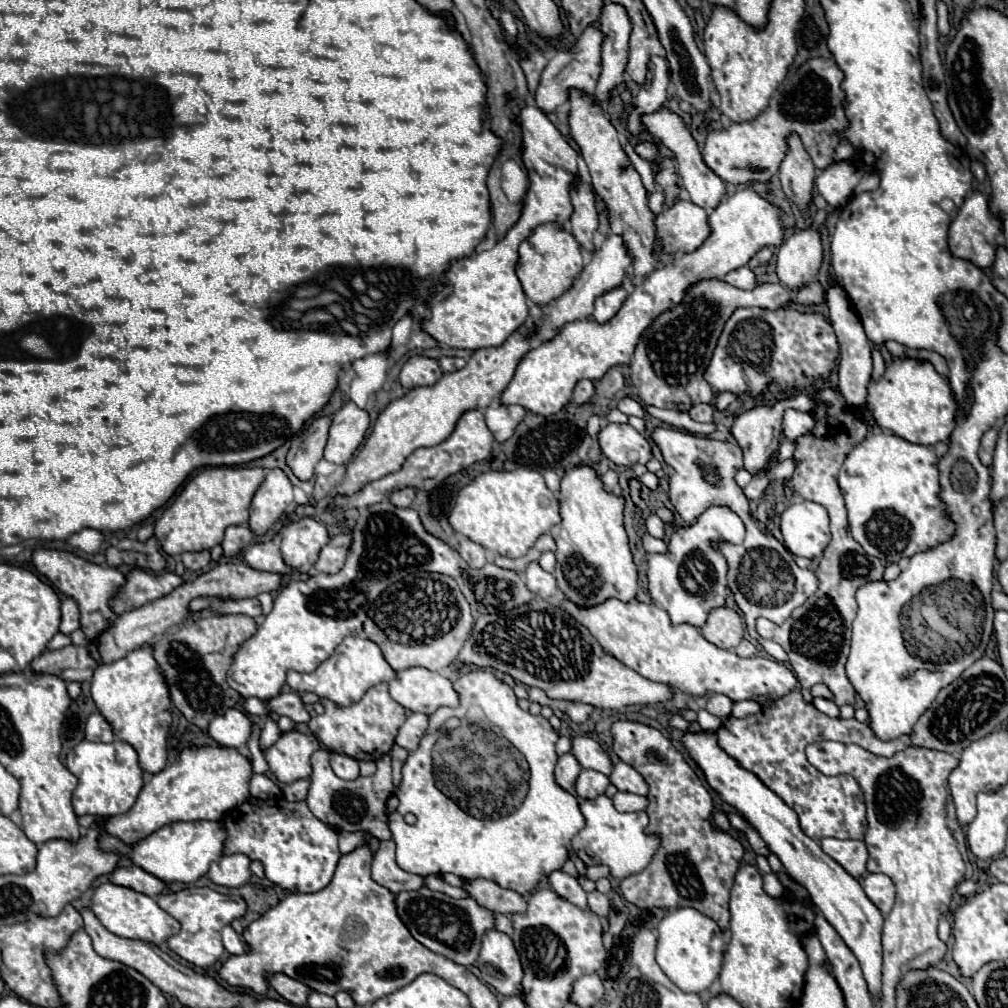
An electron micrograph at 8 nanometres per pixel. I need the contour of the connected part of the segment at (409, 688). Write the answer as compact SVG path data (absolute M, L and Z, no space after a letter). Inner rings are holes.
M411 667L397 673L397 679L389 683L389 693L405 709L425 715L433 715L443 705L459 705L453 683L441 673L431 673L423 667Z

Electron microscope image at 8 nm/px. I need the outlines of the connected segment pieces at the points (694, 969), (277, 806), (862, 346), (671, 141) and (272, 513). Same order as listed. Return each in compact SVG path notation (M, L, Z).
M681 907L667 913L659 927L657 939L657 963L663 973L681 989L689 993L701 993L711 987L719 977L723 961L723 931L721 927L691 907Z
M283 797L269 801L251 799L251 813L233 811L221 825L227 831L225 855L243 853L251 861L259 859L265 867L267 879L287 891L315 893L329 885L333 879L337 861L341 857L337 847L337 831L327 823L315 819L307 803L291 803Z
M839 285L829 287L827 291L827 303L829 303L829 319L835 327L839 345L841 345L841 361L839 361L839 391L847 403L847 407L851 409L859 409L861 405L865 405L867 399L867 385L871 381L871 369L873 369L873 361L871 361L871 343L863 331L863 325L859 321L859 317L855 315L855 311L851 309L847 297L843 295L843 289Z
M667 107L655 111L655 115L643 115L643 123L647 123L647 131L649 131L651 135L655 135L655 139L657 139L659 143L663 143L665 147L669 147L669 149L675 153L677 173L679 173L679 177L681 177L681 181L683 181L683 187L687 189L691 201L693 201L695 205L707 209L707 211L715 209L715 207L721 203L723 195L727 193L725 183L703 163L703 157L699 155L699 147L697 147L697 143L693 141L691 133L687 131L685 123L683 123L675 113L671 113Z
M281 469L267 471L249 509L249 529L255 535L267 535L283 513L293 505L293 487Z

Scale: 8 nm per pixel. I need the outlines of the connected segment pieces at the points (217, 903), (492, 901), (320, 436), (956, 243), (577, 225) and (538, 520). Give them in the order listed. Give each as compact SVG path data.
M189 887L177 893L161 893L157 897L157 903L161 909L165 909L181 923L181 931L167 939L169 949L197 967L209 967L225 953L221 941L221 929L229 925L233 919L243 917L247 911L247 905L241 897L223 895L209 887Z
M473 879L473 881L465 881L463 887L481 907L485 907L493 913L513 915L513 913L521 913L527 909L527 901L517 891L501 889L493 881Z
M317 419L315 425L311 425L311 431L305 431L297 435L291 443L291 449L287 453L287 465L291 467L293 475L299 481L313 479L313 469L317 461L323 457L323 447L327 443L327 431L329 431L329 419Z
M973 191L965 199L965 203L959 207L959 211L957 211L957 215L949 227L951 253L955 257L961 257L961 259L975 263L981 269L987 269L993 265L995 251L997 251L997 239L995 237L1001 233L1001 219L991 213L989 203L991 203L989 195L985 195L981 191Z
M579 183L577 189L571 193L575 213L569 219L569 231L577 239L583 251L593 253L593 233L597 231L597 211L595 211L595 199L593 193L587 189L587 185Z
M531 469L489 471L461 487L447 517L449 525L463 537L503 557L523 557L531 543L561 521L559 499L547 489L541 473Z

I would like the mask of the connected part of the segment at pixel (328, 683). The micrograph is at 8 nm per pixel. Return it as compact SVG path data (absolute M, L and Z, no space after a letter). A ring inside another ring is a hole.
M347 637L335 649L335 653L327 661L323 661L313 673L289 671L287 673L287 685L297 693L309 691L309 693L315 693L323 699L329 699L341 707L349 707L349 705L357 703L369 687L373 687L377 683L387 683L393 677L395 677L395 671L385 661L381 649L373 641L361 639L361 637Z

